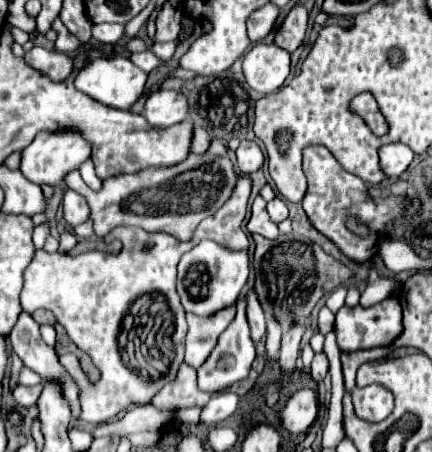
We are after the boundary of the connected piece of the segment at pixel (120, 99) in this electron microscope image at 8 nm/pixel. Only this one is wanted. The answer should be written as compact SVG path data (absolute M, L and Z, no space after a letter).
M112 56L112 58L88 58L84 62L84 66L78 70L76 78L74 78L74 86L88 94L90 98L106 104L106 106L114 106L118 110L128 110L144 92L144 84L146 84L146 72L140 70L138 66L134 66L126 56Z

